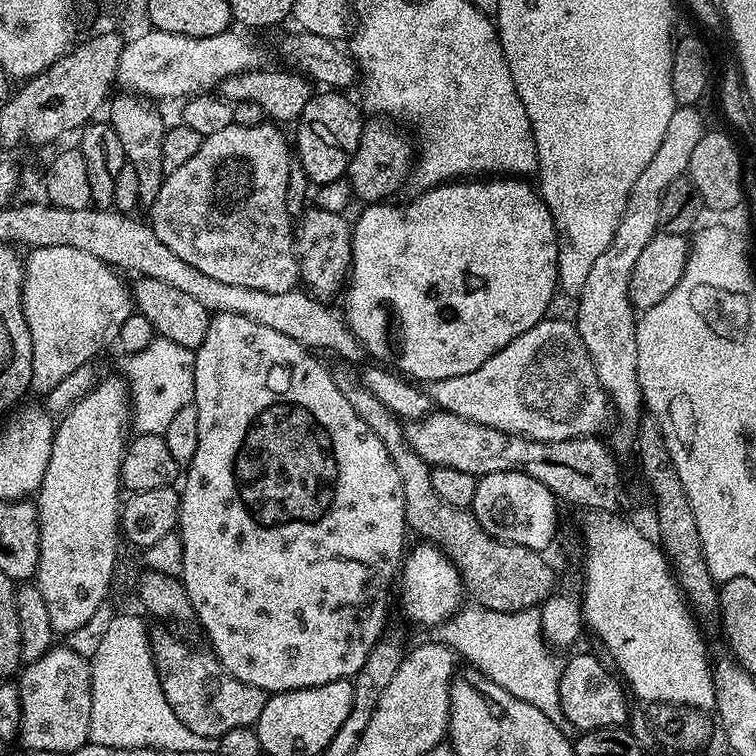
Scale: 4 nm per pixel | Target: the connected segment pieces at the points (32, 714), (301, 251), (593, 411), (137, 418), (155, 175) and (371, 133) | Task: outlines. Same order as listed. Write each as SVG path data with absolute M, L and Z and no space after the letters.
M53 646L46 654L42 654L42 658L31 661L19 673L18 683L22 698L22 722L20 723L18 740L19 743L24 743L25 749L46 750L50 754L56 754L56 752L71 754L83 744L89 743L92 670L86 656L80 652L75 652L72 648Z
M315 206L305 209L296 228L296 249L300 257L303 285L320 298L339 295L345 287L352 267L351 223L341 213L329 212Z
M542 319L530 330L526 330L526 334L518 334L518 338L514 338L505 348L498 350L498 354L482 362L482 366L478 366L478 370L470 374L427 381L423 385L425 394L439 411L458 414L467 420L535 440L558 442L579 436L596 436L599 428L607 422L608 412L610 416L609 398L598 382L592 357L589 356L575 323L571 319L552 319Z
M163 338L150 341L145 349L131 353L124 364L123 379L130 393L130 424L137 433L163 434L174 414L193 403L196 358L193 349Z
M127 90L113 95L106 104L107 123L111 124L114 134L122 142L124 159L134 166L134 174L138 174L138 194L140 204L150 206L156 200L158 190L164 184L166 173L162 170L162 138L166 131L166 123L160 117L151 99L145 98L135 92Z
M372 118L364 125L364 138L361 140L358 150L353 154L352 161L348 163L346 179L351 184L351 191L361 196L364 202L384 202L392 196L404 184L404 179L409 179L414 168L414 144L407 140L402 133L396 132L392 122L385 122L380 118Z

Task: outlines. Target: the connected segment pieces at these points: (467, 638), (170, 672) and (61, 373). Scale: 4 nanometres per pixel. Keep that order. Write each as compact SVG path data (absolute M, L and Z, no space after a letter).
M479 606L471 607L461 607L451 620L444 621L442 625L443 643L463 659L465 656L471 667L481 672L483 676L490 678L498 686L502 686L502 690L510 690L510 694L514 694L514 698L522 698L522 702L530 702L530 706L534 706L534 710L542 710L542 714L546 714L546 718L550 718L550 722L554 722L554 726L558 726L558 730L562 730L564 736L575 737L578 730L574 726L574 722L570 722L570 718L566 718L566 714L562 714L560 709L562 660L561 657L555 656L557 653L545 641L544 634L540 630L539 611L535 607L525 608L522 612L499 612Z
M160 632L157 636L155 633L151 641L162 694L166 694L170 710L182 718L182 726L194 730L194 734L219 738L235 727L251 728L255 725L262 714L262 706L266 706L269 693L234 678L211 651L199 652L168 632Z
M54 246L54 247L38 247L31 249L25 257L24 284L23 284L23 312L27 322L27 329L30 330L31 338L31 386L30 390L35 394L46 396L52 392L53 388L62 382L63 378L68 378L74 370L85 367L88 361L101 346L106 336L119 330L124 320L134 312L134 301L128 286L120 280L121 276L111 265L101 262L94 255L88 254L82 250L75 250L74 247Z

